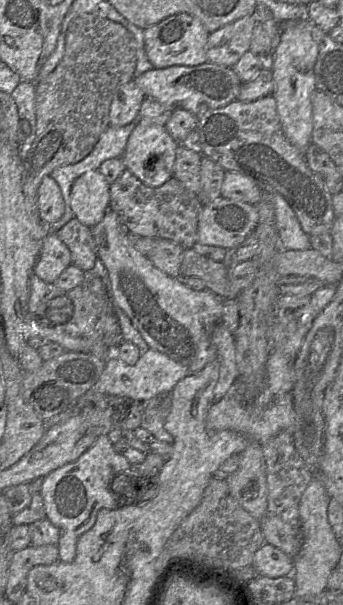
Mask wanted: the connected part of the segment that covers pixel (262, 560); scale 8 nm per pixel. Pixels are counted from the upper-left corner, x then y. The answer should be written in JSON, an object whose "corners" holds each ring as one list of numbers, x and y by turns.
{"corners":[[266,542,255,552,251,565,259,575,269,578,291,575,293,558]]}

